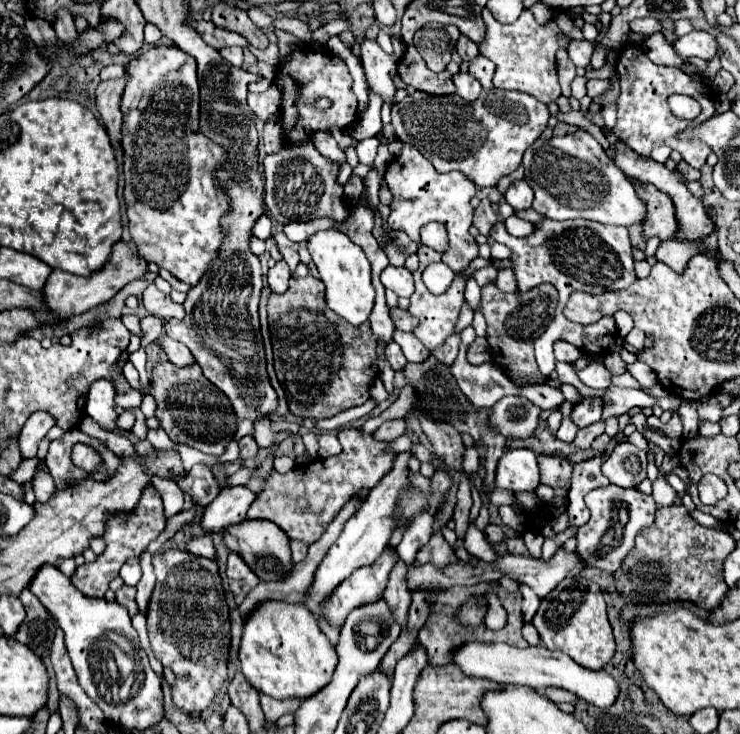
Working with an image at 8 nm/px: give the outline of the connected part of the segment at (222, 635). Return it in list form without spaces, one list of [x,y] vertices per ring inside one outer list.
[[[163,549],[153,555],[153,569],[157,583],[147,609],[151,649],[163,667],[173,669],[177,675],[171,689],[177,709],[185,715],[201,713],[229,679],[231,619],[219,567],[215,561],[197,557],[189,551]]]

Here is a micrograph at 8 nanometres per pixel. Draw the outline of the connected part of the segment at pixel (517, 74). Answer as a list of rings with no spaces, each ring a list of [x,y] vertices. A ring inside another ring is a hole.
[[[483,9],[483,21],[487,25],[487,35],[479,43],[479,51],[497,67],[493,77],[494,87],[525,91],[545,105],[557,101],[561,87],[555,71],[555,53],[559,49],[567,49],[569,45],[569,39],[563,35],[559,25],[553,19],[545,25],[539,25],[529,11],[523,11],[515,23],[501,25],[487,9]]]

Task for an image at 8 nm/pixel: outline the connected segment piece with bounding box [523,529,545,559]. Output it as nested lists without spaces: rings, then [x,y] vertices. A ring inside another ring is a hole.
[[[529,529],[525,535],[523,535],[523,539],[525,539],[525,545],[527,545],[527,549],[531,551],[531,555],[535,557],[535,559],[541,559],[541,545],[543,545],[543,535],[541,533],[533,533],[533,529]]]

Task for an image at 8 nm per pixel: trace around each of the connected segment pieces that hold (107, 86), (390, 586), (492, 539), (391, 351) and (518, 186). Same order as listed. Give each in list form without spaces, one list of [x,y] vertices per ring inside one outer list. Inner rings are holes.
[[[127,77],[115,79],[115,81],[103,81],[97,87],[97,111],[103,119],[103,125],[109,133],[113,149],[121,145],[121,111],[119,111],[119,99],[123,93]]]
[[[399,557],[397,565],[393,565],[393,569],[389,573],[389,581],[387,581],[387,587],[383,591],[383,597],[389,603],[389,607],[391,607],[393,615],[395,615],[395,621],[401,627],[405,627],[407,609],[409,609],[409,603],[411,603],[411,593],[409,593],[409,589],[405,585],[405,573],[407,573],[407,565]]]
[[[487,525],[487,529],[485,529],[485,539],[489,541],[489,543],[499,543],[499,541],[503,541],[505,539],[505,533],[503,533],[503,529],[499,527],[499,525]]]
[[[391,341],[391,343],[387,345],[387,359],[389,359],[393,371],[401,371],[401,369],[405,367],[405,363],[407,363],[401,347],[399,347],[395,341]]]
[[[519,181],[513,187],[509,187],[509,191],[505,193],[505,199],[515,211],[523,211],[533,205],[533,191],[525,181]]]

